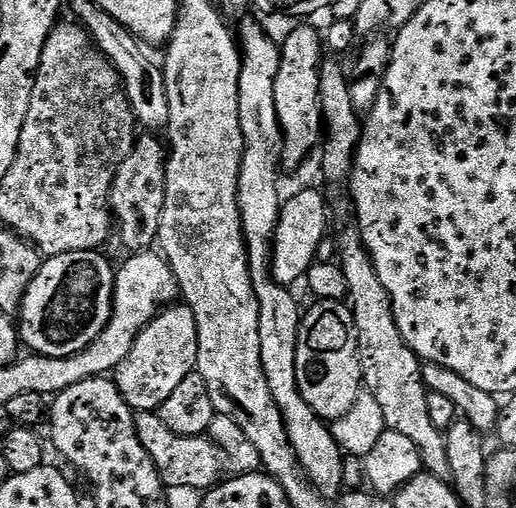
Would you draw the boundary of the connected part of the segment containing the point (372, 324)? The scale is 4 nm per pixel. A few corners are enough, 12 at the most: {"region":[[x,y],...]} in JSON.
{"region":[[354,224],[340,231],[366,392],[387,428],[450,478],[423,365]]}

